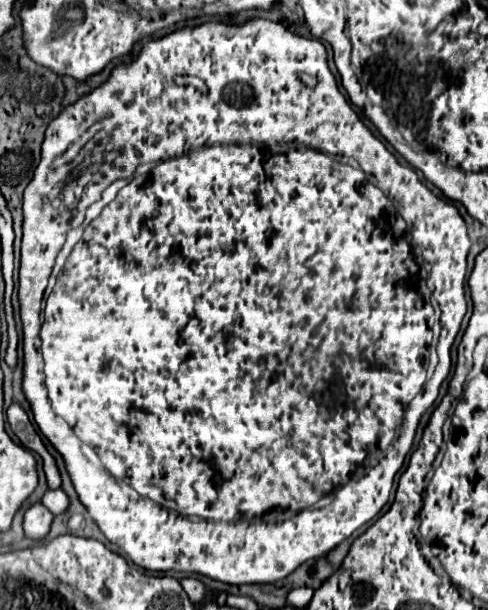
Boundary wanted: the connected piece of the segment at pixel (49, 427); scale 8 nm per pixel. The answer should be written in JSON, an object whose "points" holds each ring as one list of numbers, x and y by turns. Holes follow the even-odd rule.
{"points":[[252,19,252,21,248,21,248,23,244,23,244,25,240,25,240,27,238,27,238,25,226,25,226,23,216,23,216,21,210,21,210,23,204,23,204,25,200,25,200,27,194,27,194,29,180,29,180,31,174,31,174,33,170,33,170,35,166,35,166,37,162,37,162,39,154,39,154,41,148,41,148,43,146,43,146,45,144,45,144,49,142,49,142,53,140,53,140,55,138,55,138,59,134,59,134,61,132,61,132,63,128,63,128,65,118,65,118,67,116,67,116,69,114,69,114,71,112,71,112,75,110,75,110,79,108,79,108,81,106,81,106,83,102,83,102,85,100,85,100,87,96,87,96,89,94,89,94,91,92,91,92,93,88,93,88,95,84,95,84,97,80,97,80,99,78,99,78,101,76,101,76,103,72,103,72,105,68,105,68,107,66,107,66,109,64,109,64,111,62,111,62,113,60,113,60,115,58,115,58,117,56,117,56,119,54,119,54,121,52,121,52,123,50,123,50,125,48,125,48,129,46,129,46,139,44,139,44,143,42,143,42,159,40,159,40,165,38,165,38,167,36,167,36,171,34,171,34,179,32,179,32,181,30,181,30,185,28,185,28,187,26,187,26,191,24,191,24,237,22,237,22,263,20,263,20,291,18,291,18,297,20,297,20,317,22,317,22,325,24,325,24,383,22,383,22,385,24,385,24,395,26,395,26,399,28,399,28,401,30,401,30,405,32,405,32,413,34,413,34,419,36,419,36,423,38,423,38,427,40,427,40,431,42,431,42,433,44,433,44,435,46,435,46,437,48,437,48,439,50,439,50,443,52,443,52,445,54,445,54,447,56,447,56,449,58,449,58,451,60,451,60,453,62,453,62,457,64,457,64,461,66,461,66,469,68,469,68,473,70,473,70,477,72,477,72,483,74,483,74,487,76,487,76,493,78,493,78,497,80,497,80,501,82,501,82,503,84,503,84,505,86,505,86,509,88,509,88,513,90,513,90,515,92,515,92,519,94,519,94,521,96,521,96,525,98,525,98,527,100,527,100,529,102,529,102,533,104,533,104,535,106,535,106,537,105,537,105,539,104,539,104,541,102,541,102,542,101,542,101,543,103,543,103,544,104,544,104,545,105,545,105,546,106,546,106,547,107,547,107,548,108,548,108,549,110,549,110,550,111,550,111,548,112,548,112,547,114,547,114,545,118,545,118,555,119,555,119,554,120,554,120,553,123,553,123,552,124,552,124,553,126,553,126,561,127,561,127,562,129,562,129,564,130,564,130,565,133,565,133,566,137,566,137,567,135,567,135,568,136,568,136,569,137,569,137,570,138,570,138,568,140,568,140,567,141,567,141,569,142,569,142,567,144,567,144,569,150,569,150,572,152,572,152,573,153,573,153,574,160,574,160,573,159,573,159,572,161,572,161,571,184,571,184,573,200,573,200,575,206,575,206,577,210,577,210,579,216,579,216,581,222,581,222,583,228,583,228,585,244,585,244,583,274,583,274,581,280,581,280,579,284,579,284,577,288,577,288,575,290,575,290,573,292,573,292,571,294,571,294,569,298,569,298,567,300,567,300,565,302,565,302,563,304,563,304,561,308,561,308,559,316,559,316,557,322,557,322,555,324,555,324,553,328,553,328,551,332,551,332,549,334,549,334,547,336,547,336,545,338,545,338,543,342,543,342,541,344,541,344,539,348,539,348,537,350,537,350,535,352,535,352,533,354,533,354,531,356,531,356,529,358,529,358,527,362,527,362,525,364,525,364,523,368,523,368,521,372,521,372,519,374,519,374,517,376,517,376,515,378,515,378,513,380,513,380,509,382,509,382,507,384,507,384,505,386,505,386,503,388,503,388,497,390,497,390,489,392,489,392,483,394,483,394,475,396,475,396,473,398,473,398,469,400,469,400,467,402,467,402,463,404,463,404,457,406,457,406,453,408,453,408,451,410,451,410,447,412,447,412,441,414,441,414,433,416,433,416,427,418,427,418,421,420,421,420,417,422,417,422,413,424,413,424,411,426,411,426,409,428,409,428,407,430,407,430,405,432,405,432,403,434,403,434,401,436,401,436,397,438,397,438,389,440,389,440,383,442,383,442,381,444,381,444,379,446,379,446,377,448,377,448,371,450,371,450,347,452,347,452,343,454,343,454,337,456,337,456,333,458,333,458,329,460,329,460,323,462,323,462,319,464,319,464,315,466,315,466,299,464,299,464,277,466,277,466,269,464,269,464,267,466,267,466,255,468,255,468,249,470,249,470,239,468,239,468,233,466,233,466,223,464,223,464,219,462,219,462,215,460,215,460,213,458,213,458,209,456,209,456,207,454,207,454,205,452,205,452,203,448,203,448,201,444,201,444,199,440,199,440,197,436,197,436,195,434,195,434,193,432,193,432,191,430,191,430,189,428,189,428,187,427,187,427,186,428,186,428,185,427,185,427,184,426,184,426,183,425,183,425,182,424,182,424,181,423,181,423,178,424,178,424,177,421,177,421,176,419,176,419,175,418,175,418,171,417,171,417,170,416,170,416,169,415,169,415,168,414,168,414,167,413,167,413,166,412,166,412,165,410,165,410,164,409,164,409,163,408,163,408,162,407,162,407,161,406,161,406,159,404,159,404,157,401,157,401,156,402,156,402,155,400,155,400,154,399,154,399,153,398,153,398,152,397,152,397,151,396,151,396,150,395,150,395,152,396,152,396,154,394,154,394,153,392,153,392,152,391,152,391,151,390,151,390,150,389,150,389,149,388,149,388,148,387,148,387,147,386,147,386,145,385,145,385,144,384,144,384,143,383,143,383,142,382,142,382,141,381,141,381,140,380,140,380,139,379,139,379,138,377,138,377,136,375,136,375,135,374,135,374,134,373,134,373,133,372,133,372,131,371,131,371,130,370,130,370,129,369,129,369,128,368,128,368,127,366,127,366,125,364,125,364,123,362,123,362,121,360,121,360,117,358,117,358,115,356,115,356,111,354,111,354,109,352,109,352,107,350,107,350,105,348,105,348,101,346,101,346,99,344,99,344,97,342,97,342,93,340,93,340,89,338,89,338,85,336,85,336,79,334,79,334,75,332,75,332,73,330,73,330,69,328,69,328,57,326,57,326,49,324,49,324,45,322,45,322,43,320,43,320,41,318,41,318,39,306,39,306,37,300,37,300,35,294,35,294,33,290,33,290,31,288,31,288,29,286,29,286,27,284,27,284,25,280,25,280,23,274,23,274,21,266,21,266,19],[174,75,196,75,196,77,200,77,200,79,202,79,202,81,204,81,204,83,206,83,206,87,208,87,208,95,202,95,202,93,200,93,200,91,196,91,196,89,194,89,194,87,180,87,180,85,176,85,176,83,174,83],[310,79,314,79,314,81,318,81,318,83,316,83,316,85,314,85,314,87,310,87,310,83,308,83,308,81,310,81],[88,141,90,141,90,157,88,157,88,151,86,151,86,159,84,159,84,155,82,155,82,151,80,151,80,150,81,150,81,149,82,149,82,147,84,147,84,146,85,146,85,145,86,145,86,143,88,143],[66,199,72,199,72,203,70,203,70,205,54,205,54,203,64,203,64,201,66,201],[413,229,416,229,416,235,418,235,418,239,420,239,420,243,422,243,422,245,423,245,423,246,424,246,424,248,423,248,423,249,424,249,424,257,425,257,425,261,426,261,426,262,428,262,428,263,430,263,430,265,431,265,431,266,432,266,432,269,431,269,431,274,430,274,430,277,429,277,429,279,428,279,428,283,430,283,430,284,431,284,431,287,430,287,430,288,431,288,431,289,432,289,432,292,433,292,433,297,430,297,430,289,424,289,424,281,426,281,426,277,428,277,428,273,426,273,426,271,414,271,414,255,412,255,412,251,410,251,410,249,404,249,404,239,408,239,408,237,404,237,404,236,405,236,405,235,406,235,406,232,407,232,407,231,409,231,409,232,411,232,411,231,412,231,412,230,413,230],[54,263,56,263,56,265,58,265,58,267,62,267,62,265,64,265,64,271,62,271,62,275,60,275,60,277,58,277,58,281,56,281,56,285,54,285,54,291,52,291,52,293,50,293,50,297,48,297,48,301,46,301,46,309,44,309,44,325,42,325,42,323,40,323,40,311,42,311,42,307,40,307,40,305,42,305,42,301,43,301,43,298,44,298,44,297,42,297,42,295,44,295,44,289,46,289,46,285,48,285,48,279,50,279,50,275,52,275,52,267,54,267],[406,315,412,315,412,317,410,317,410,319,412,319,412,321,410,321,410,323,412,323,412,325,410,325,410,323,406,323]]}

